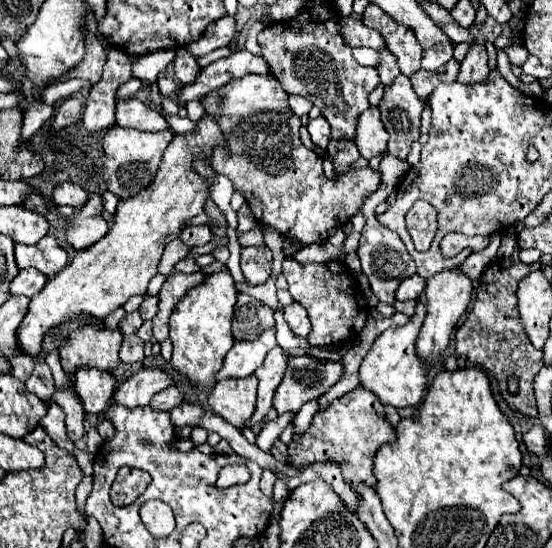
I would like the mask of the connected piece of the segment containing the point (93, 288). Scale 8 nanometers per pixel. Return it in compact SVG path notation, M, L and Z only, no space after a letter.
M202 117L190 135L176 135L164 153L164 161L154 177L154 183L146 187L138 197L122 199L118 203L114 225L104 239L78 251L72 263L54 275L46 287L32 297L28 313L18 327L18 349L32 359L40 355L40 345L46 333L74 317L88 315L100 323L120 309L130 297L144 295L150 279L156 275L162 249L172 239L180 237L188 225L208 225L204 213L204 201L208 199L208 183L192 169L192 155L210 161L214 147L224 145L224 137L212 117Z

